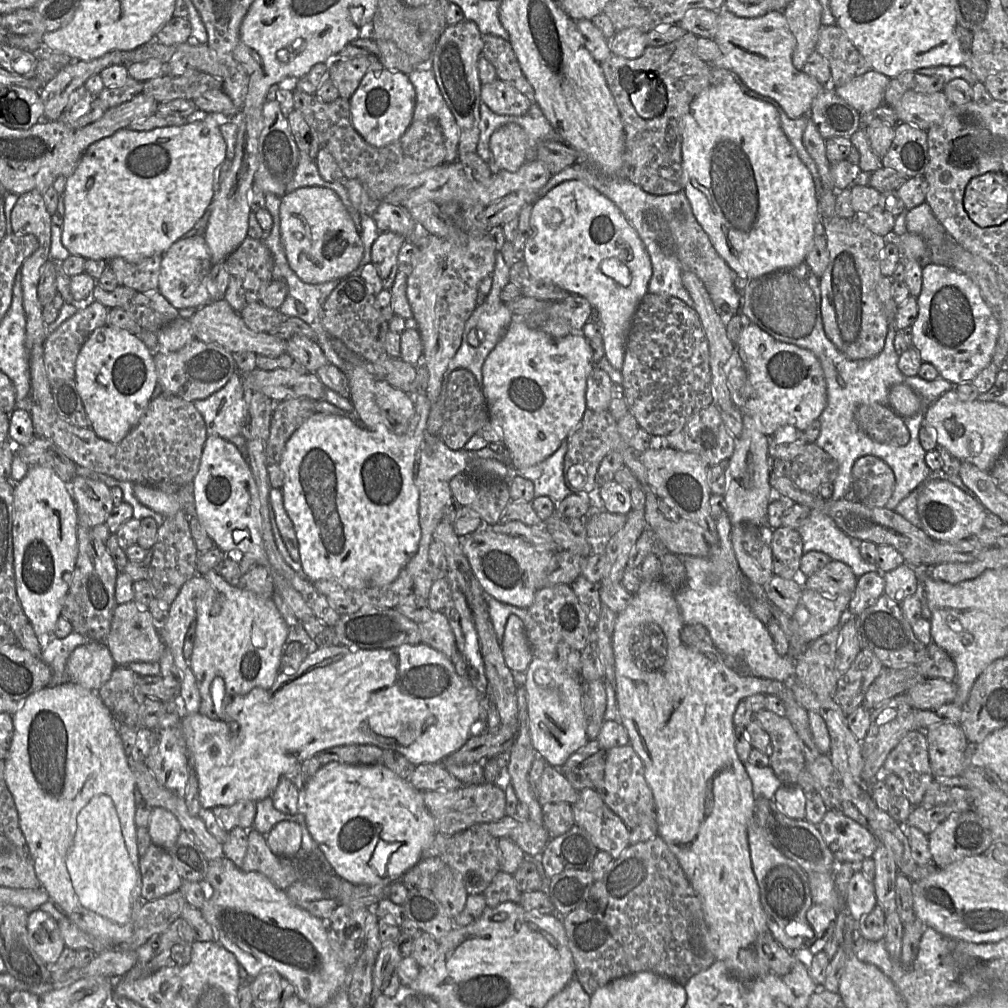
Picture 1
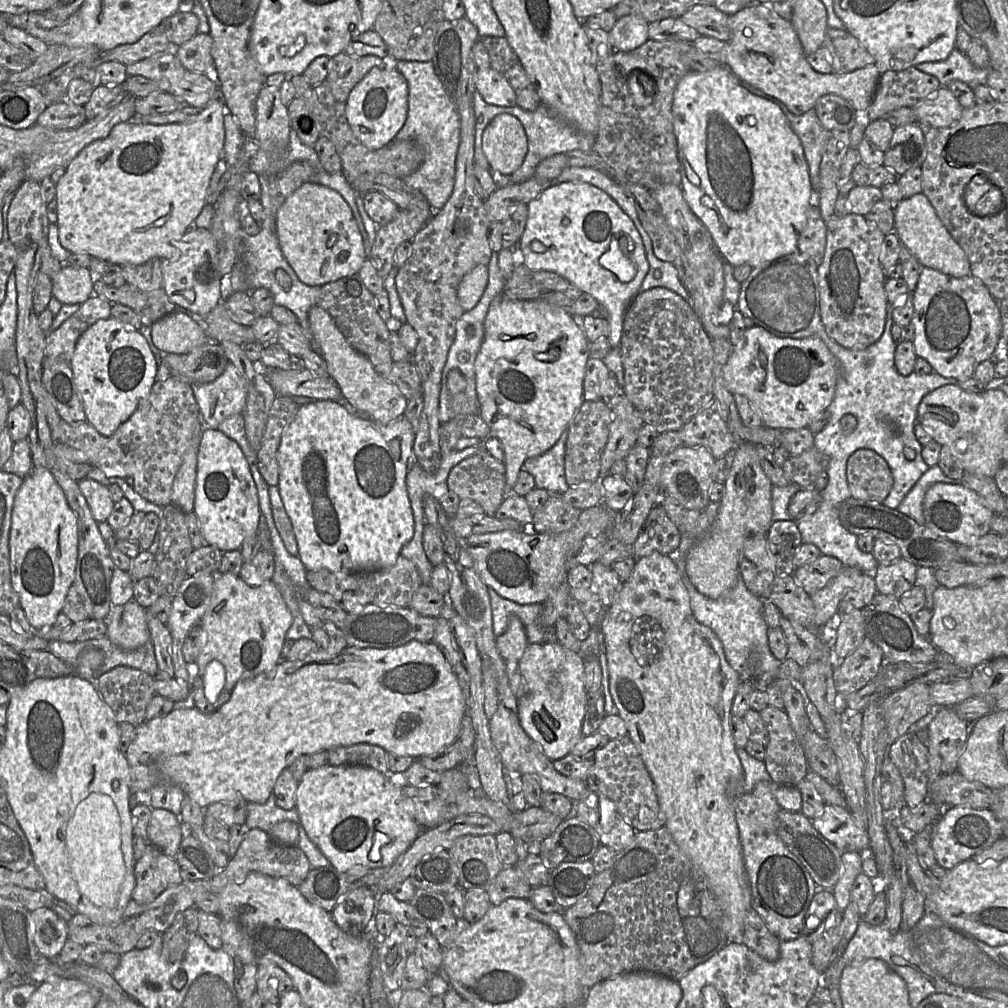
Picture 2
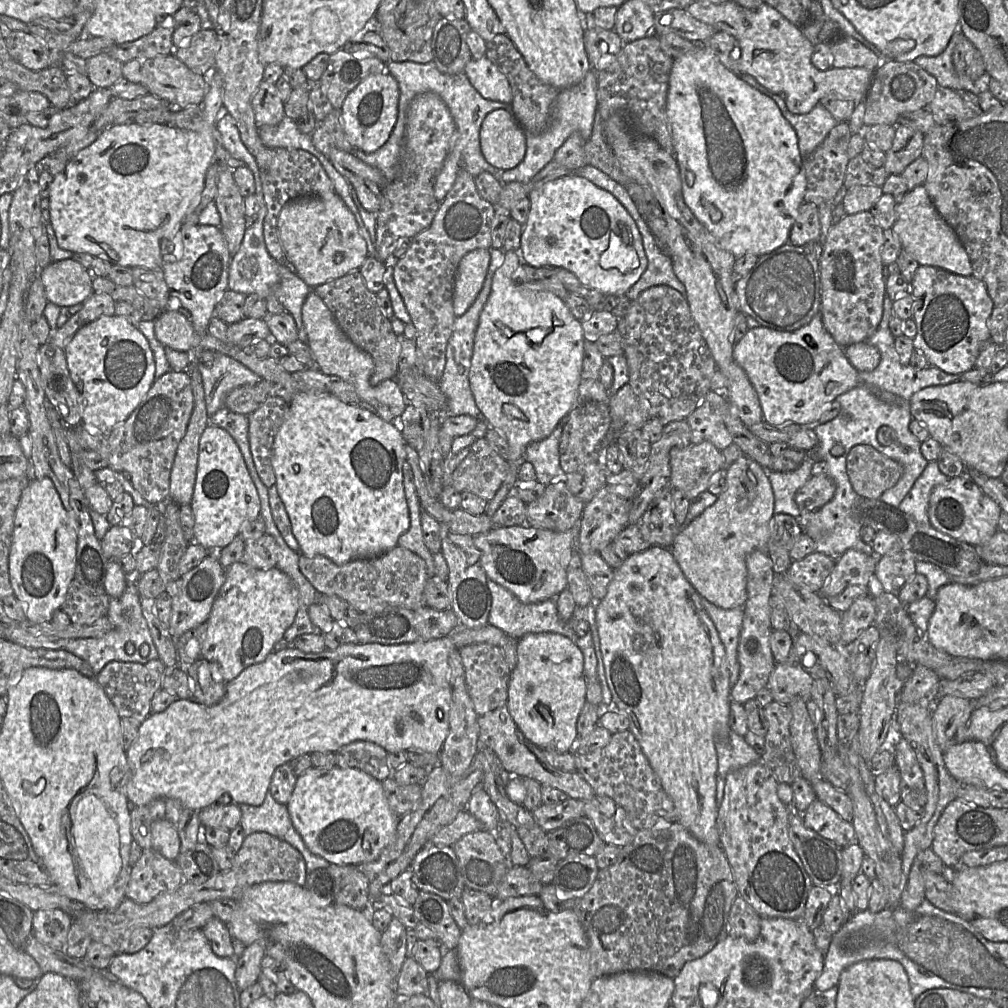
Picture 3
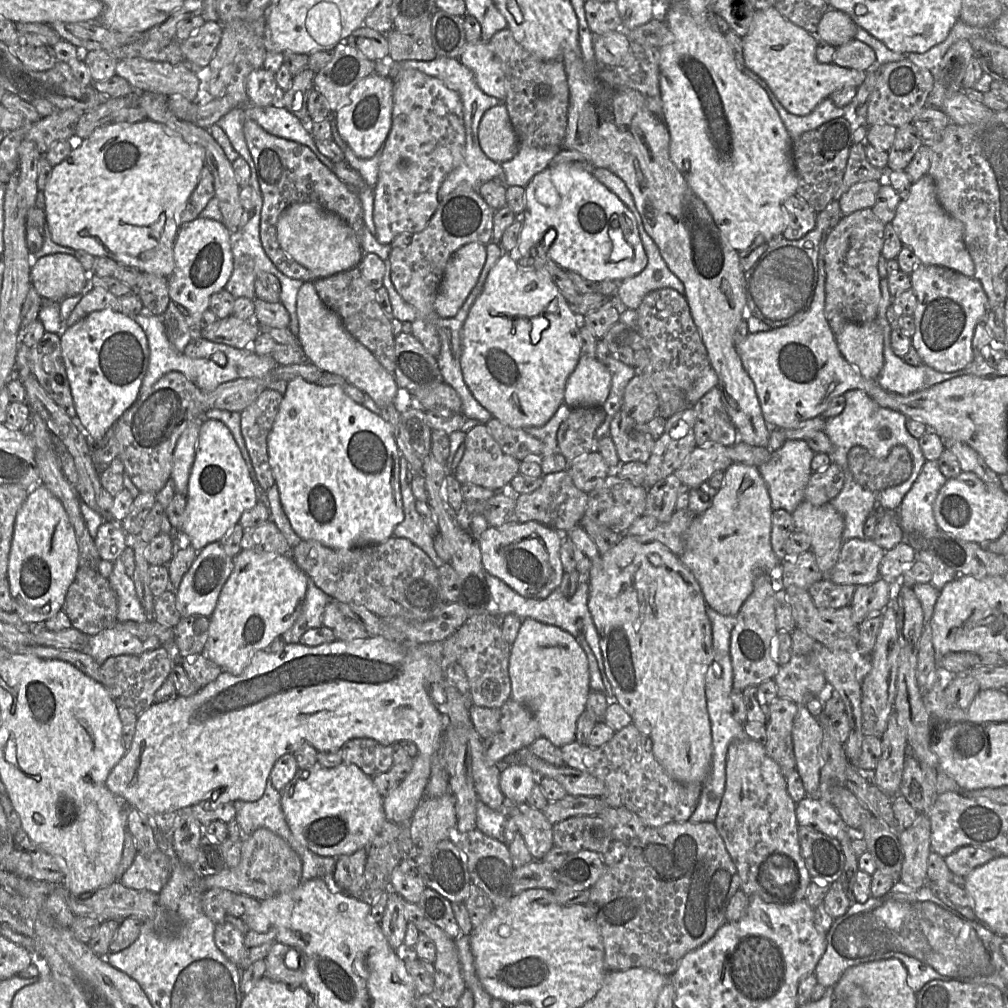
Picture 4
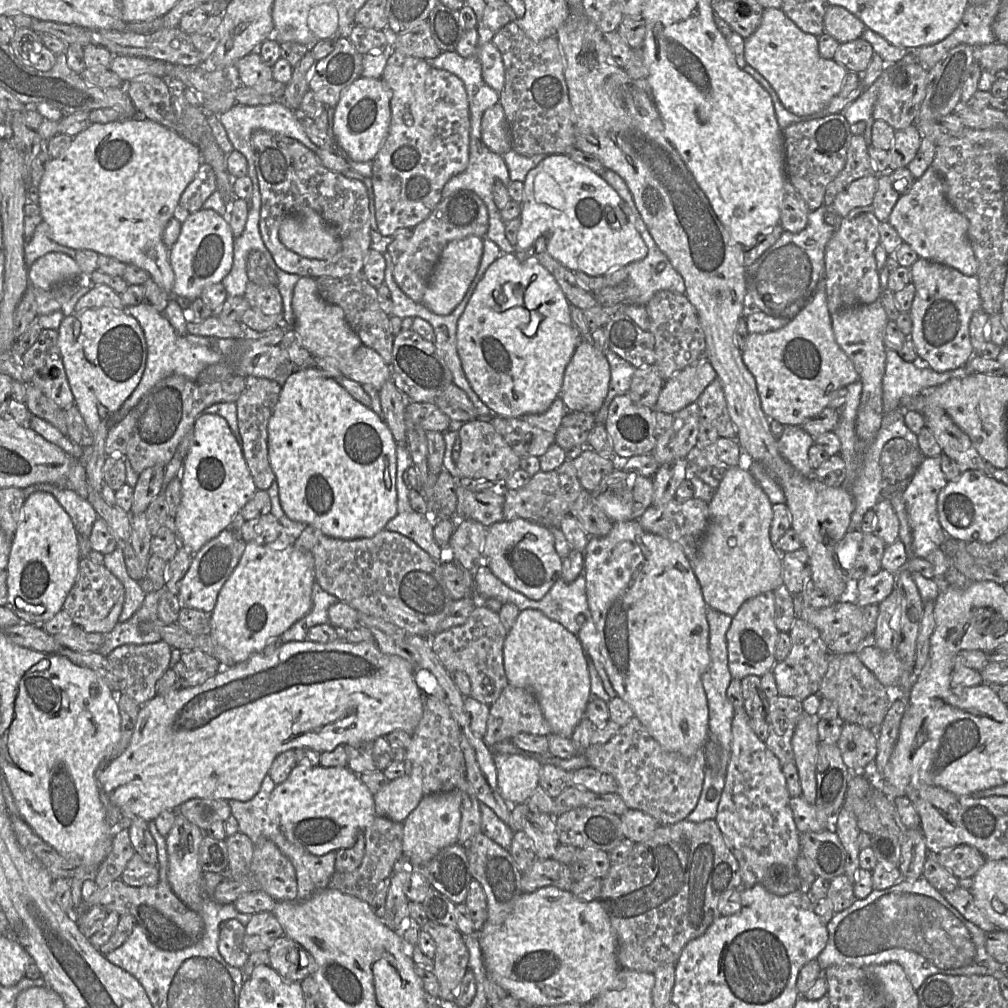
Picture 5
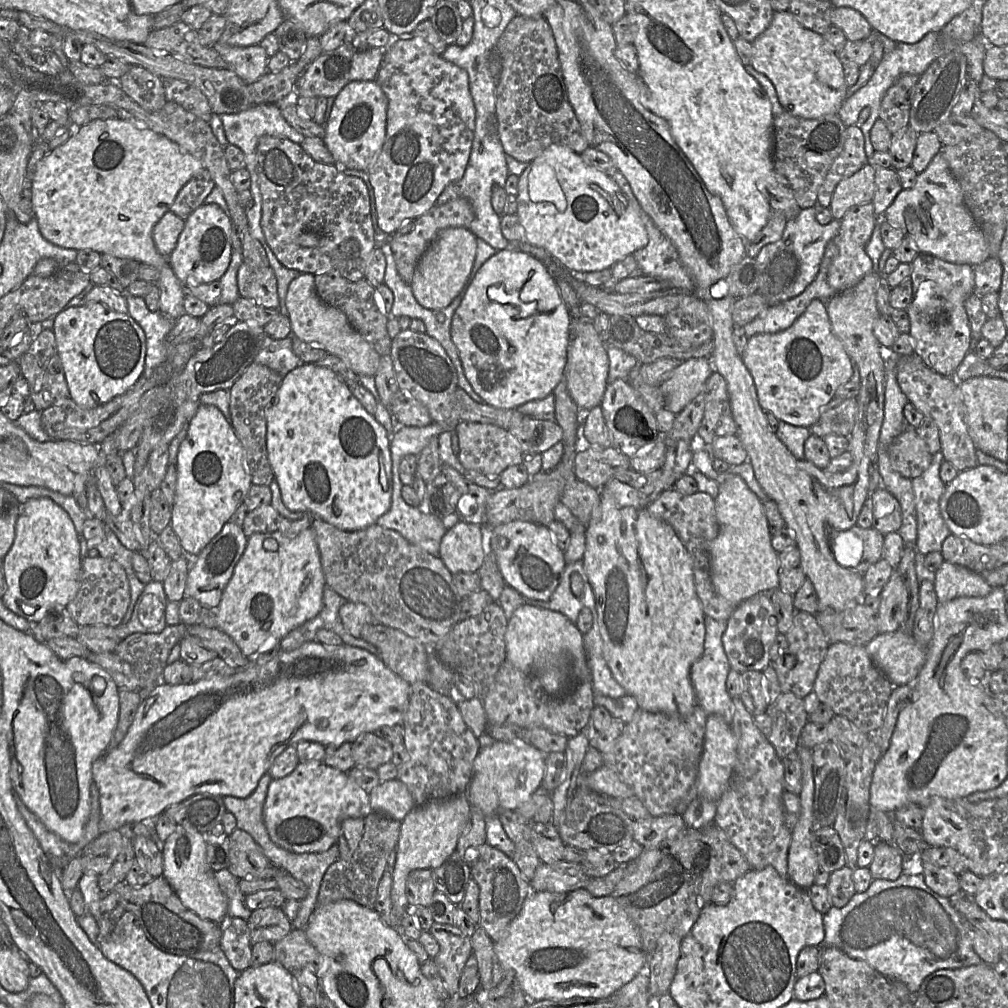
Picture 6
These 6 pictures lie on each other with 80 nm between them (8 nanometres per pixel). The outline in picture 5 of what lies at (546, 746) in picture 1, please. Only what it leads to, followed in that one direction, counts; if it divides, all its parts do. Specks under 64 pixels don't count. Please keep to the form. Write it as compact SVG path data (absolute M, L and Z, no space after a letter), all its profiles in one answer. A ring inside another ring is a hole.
M536 609L519 612L503 647L508 682L534 695L552 734L571 738L591 697L588 660L578 636Z

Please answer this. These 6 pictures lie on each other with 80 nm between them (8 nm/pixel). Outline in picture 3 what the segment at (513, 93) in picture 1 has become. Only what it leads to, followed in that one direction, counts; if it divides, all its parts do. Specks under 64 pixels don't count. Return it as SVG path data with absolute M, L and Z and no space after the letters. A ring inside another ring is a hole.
M487 56L471 59L465 67L465 74L483 98L505 104L511 103L512 91L506 76Z

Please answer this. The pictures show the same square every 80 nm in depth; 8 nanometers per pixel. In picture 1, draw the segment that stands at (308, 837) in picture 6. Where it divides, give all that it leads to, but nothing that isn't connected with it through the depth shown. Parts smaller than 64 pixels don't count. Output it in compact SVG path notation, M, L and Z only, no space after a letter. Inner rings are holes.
M330 762L322 765L302 791L302 809L307 828L337 875L358 885L388 886L422 858L422 851L436 833L434 819L424 804L422 792L384 764L353 765Z

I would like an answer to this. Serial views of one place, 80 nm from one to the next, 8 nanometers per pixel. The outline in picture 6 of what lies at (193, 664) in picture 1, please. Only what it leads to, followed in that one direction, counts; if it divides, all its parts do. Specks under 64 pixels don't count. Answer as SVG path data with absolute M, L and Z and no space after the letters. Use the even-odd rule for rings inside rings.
M312 528L303 530L293 538L286 537L279 531L254 533L247 539L246 548L223 590L219 606L212 608L216 610L217 628L229 635L243 655L251 661L259 652L272 647L276 640L281 640L289 632L319 614L323 606L325 585Z

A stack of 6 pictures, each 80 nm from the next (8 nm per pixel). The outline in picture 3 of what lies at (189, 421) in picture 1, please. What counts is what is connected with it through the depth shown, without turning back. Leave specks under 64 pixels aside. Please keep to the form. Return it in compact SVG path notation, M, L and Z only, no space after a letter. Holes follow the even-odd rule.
M170 371L156 379L146 396L119 426L109 435L91 434L84 426L76 429L78 441L86 450L98 452L108 462L108 467L121 472L132 486L151 504L168 500L170 474L177 447L186 433L186 429L194 408L194 396L190 378L185 372Z

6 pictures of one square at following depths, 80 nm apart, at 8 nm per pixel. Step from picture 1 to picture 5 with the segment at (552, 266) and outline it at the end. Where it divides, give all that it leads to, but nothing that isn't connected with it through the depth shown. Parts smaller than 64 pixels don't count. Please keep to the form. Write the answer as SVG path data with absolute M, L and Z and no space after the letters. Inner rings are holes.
M567 154L547 155L531 169L523 182L520 229L517 235L517 252L534 251L537 240L547 237L545 251L572 272L589 276L604 276L620 266L627 266L647 256L648 248L635 225L635 216L627 203L599 175L587 166L573 161Z

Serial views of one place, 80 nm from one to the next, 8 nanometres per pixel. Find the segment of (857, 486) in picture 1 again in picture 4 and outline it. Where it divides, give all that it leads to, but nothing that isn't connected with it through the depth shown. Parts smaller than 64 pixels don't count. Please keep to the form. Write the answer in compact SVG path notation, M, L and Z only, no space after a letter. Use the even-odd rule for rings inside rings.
M861 446L848 452L848 466L854 481L875 493L906 481L913 468L912 458L905 446L894 446L885 459L877 459Z

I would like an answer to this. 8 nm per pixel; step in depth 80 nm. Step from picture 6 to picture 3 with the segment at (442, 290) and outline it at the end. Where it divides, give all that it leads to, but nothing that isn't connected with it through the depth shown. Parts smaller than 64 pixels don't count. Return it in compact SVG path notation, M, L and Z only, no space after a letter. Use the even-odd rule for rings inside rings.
M478 248L465 254L459 262L454 285L453 308L456 317L463 315L483 288L490 263L490 252Z

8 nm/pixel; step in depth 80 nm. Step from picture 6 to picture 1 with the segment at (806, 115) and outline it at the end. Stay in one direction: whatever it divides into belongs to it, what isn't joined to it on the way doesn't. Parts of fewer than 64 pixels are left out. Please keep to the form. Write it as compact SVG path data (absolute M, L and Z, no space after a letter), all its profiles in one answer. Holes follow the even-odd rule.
M722 9L719 11L719 25L714 41L719 46L720 56L709 64L736 73L750 89L776 100L791 119L808 115L813 100L826 88L816 78L794 67L792 55L796 39L782 11L770 11L760 17L744 18ZM870 69L833 90L860 114L864 114L883 105L889 81L890 78L884 74Z

